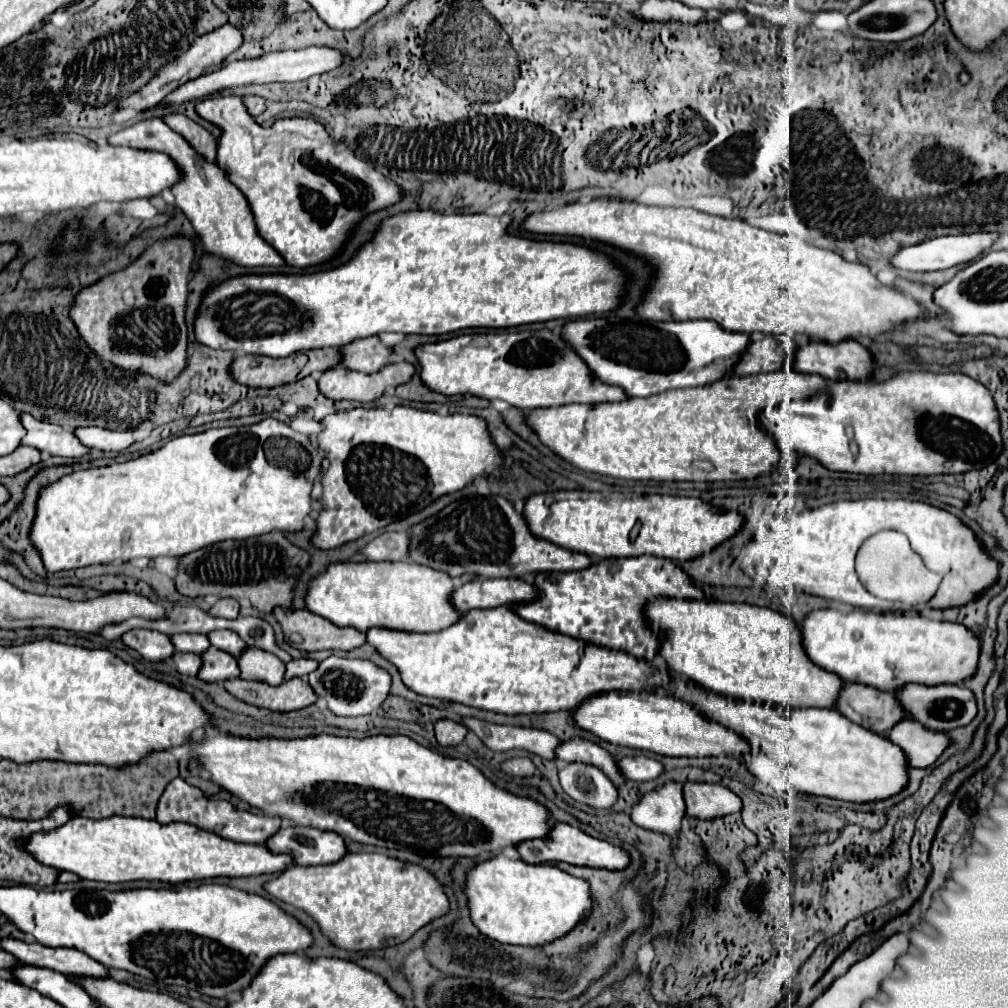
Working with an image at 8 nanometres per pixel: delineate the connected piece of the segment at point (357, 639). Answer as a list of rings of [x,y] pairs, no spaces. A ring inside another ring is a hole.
[[[274,608],[286,642],[298,650],[352,650],[362,646],[364,632],[356,628],[340,628],[310,610]]]

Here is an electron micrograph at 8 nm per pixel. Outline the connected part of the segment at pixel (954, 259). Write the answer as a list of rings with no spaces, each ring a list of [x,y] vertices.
[[[962,234],[962,236],[942,236],[932,238],[914,246],[902,248],[890,264],[908,272],[932,272],[952,268],[956,264],[972,262],[982,254],[998,236],[996,234]]]

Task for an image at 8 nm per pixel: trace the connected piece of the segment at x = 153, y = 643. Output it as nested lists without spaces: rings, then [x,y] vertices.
[[[132,630],[122,636],[124,644],[134,648],[142,658],[148,662],[164,662],[174,656],[176,648],[172,640],[160,632],[148,632],[148,630]]]

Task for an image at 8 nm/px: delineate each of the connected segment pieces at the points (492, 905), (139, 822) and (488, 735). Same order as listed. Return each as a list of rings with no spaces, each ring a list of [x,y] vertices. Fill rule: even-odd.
[[[502,852],[482,862],[476,862],[468,870],[464,894],[468,900],[470,918],[484,936],[504,944],[520,944],[520,946],[540,946],[556,940],[558,936],[570,932],[592,908],[588,882],[566,874],[554,864],[526,864],[522,860],[510,860]]]
[[[72,816],[64,826],[46,832],[34,832],[28,836],[28,840],[20,840],[18,844],[44,866],[74,872],[80,878],[98,882],[160,880],[178,884],[214,876],[234,878],[272,874],[292,866],[292,858],[288,854],[272,854],[262,844],[224,840],[212,832],[184,822],[160,824],[158,820],[128,816],[110,816],[102,820]]]
[[[468,718],[466,726],[476,732],[476,736],[494,752],[508,752],[518,748],[544,760],[556,760],[556,748],[560,746],[560,740],[546,730],[488,724],[476,718]]]

